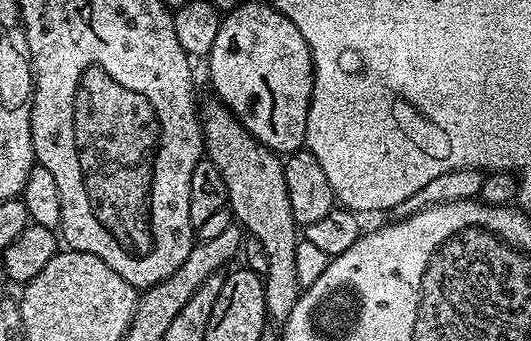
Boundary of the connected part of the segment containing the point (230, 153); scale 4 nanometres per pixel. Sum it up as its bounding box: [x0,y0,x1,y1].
[202,100,302,324]

